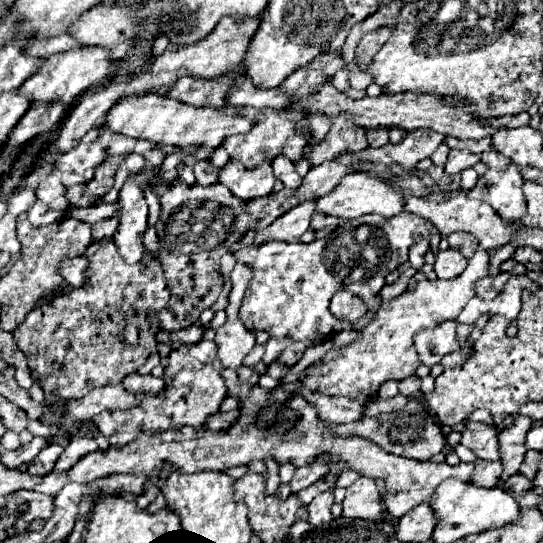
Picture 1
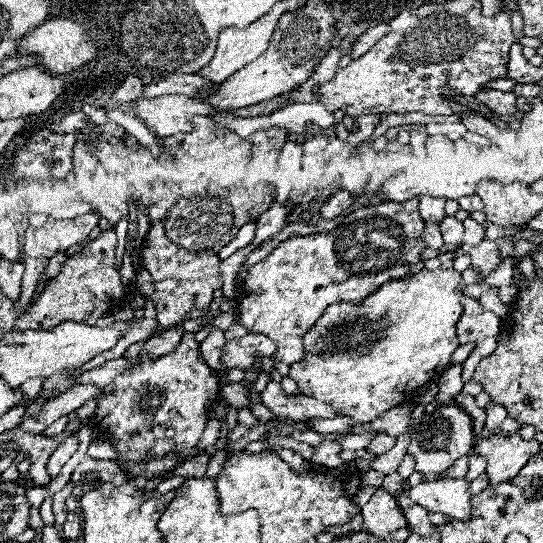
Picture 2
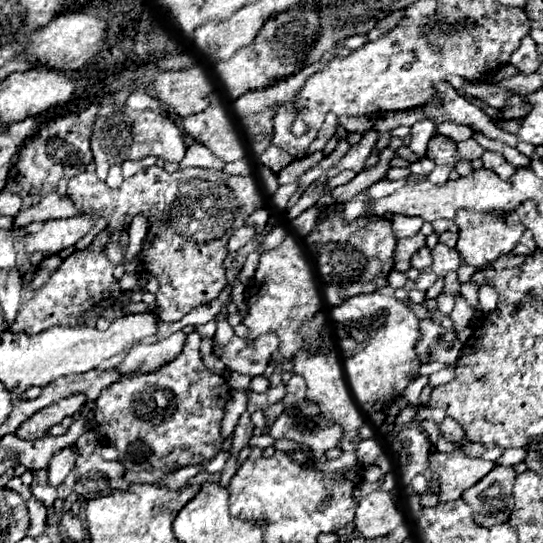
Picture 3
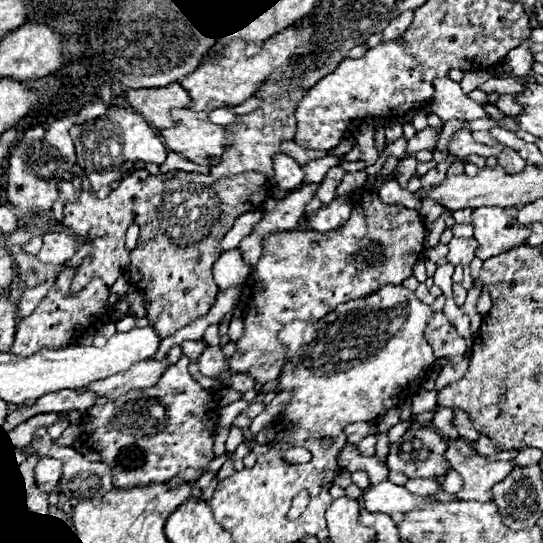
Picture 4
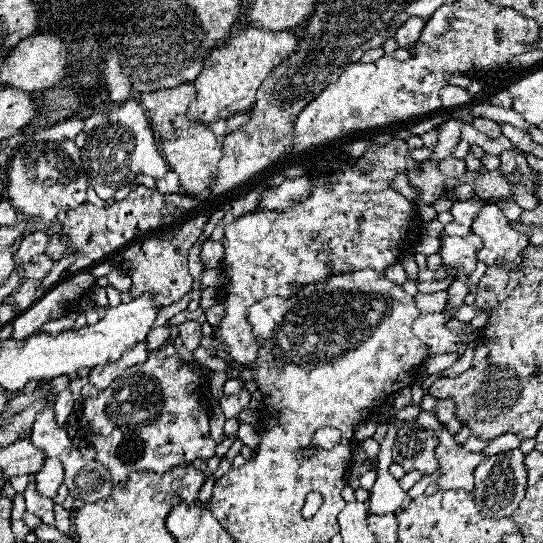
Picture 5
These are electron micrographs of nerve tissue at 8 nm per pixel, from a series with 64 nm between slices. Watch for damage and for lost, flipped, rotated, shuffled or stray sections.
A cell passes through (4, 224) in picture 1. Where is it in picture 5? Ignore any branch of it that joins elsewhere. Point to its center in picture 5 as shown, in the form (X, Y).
(0, 263)

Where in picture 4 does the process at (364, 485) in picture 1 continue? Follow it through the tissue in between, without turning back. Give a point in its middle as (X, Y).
(345, 531)

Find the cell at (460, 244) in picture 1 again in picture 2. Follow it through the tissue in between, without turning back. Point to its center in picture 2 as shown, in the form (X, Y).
(468, 204)

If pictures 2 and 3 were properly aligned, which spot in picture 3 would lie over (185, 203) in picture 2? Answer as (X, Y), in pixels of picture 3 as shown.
(193, 192)

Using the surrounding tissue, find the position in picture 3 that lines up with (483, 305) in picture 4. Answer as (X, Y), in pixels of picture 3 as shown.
(474, 314)

